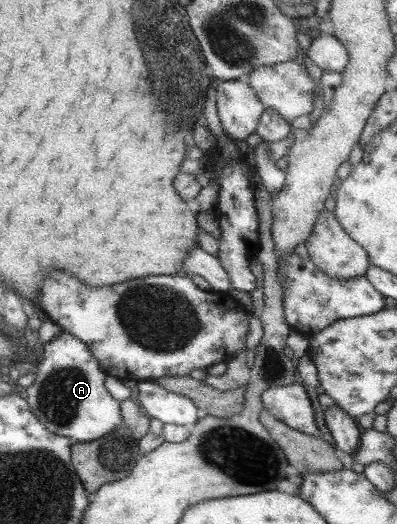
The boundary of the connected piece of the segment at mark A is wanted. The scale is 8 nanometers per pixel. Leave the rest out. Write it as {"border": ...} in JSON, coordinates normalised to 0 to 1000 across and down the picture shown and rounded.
{"border":[[[171,635],[136,639],[108,655],[106,687],[96,693],[88,723],[63,739],[63,767],[106,813],[181,845],[242,842],[307,811],[300,765],[282,761],[259,727],[264,714],[207,651]]]}

